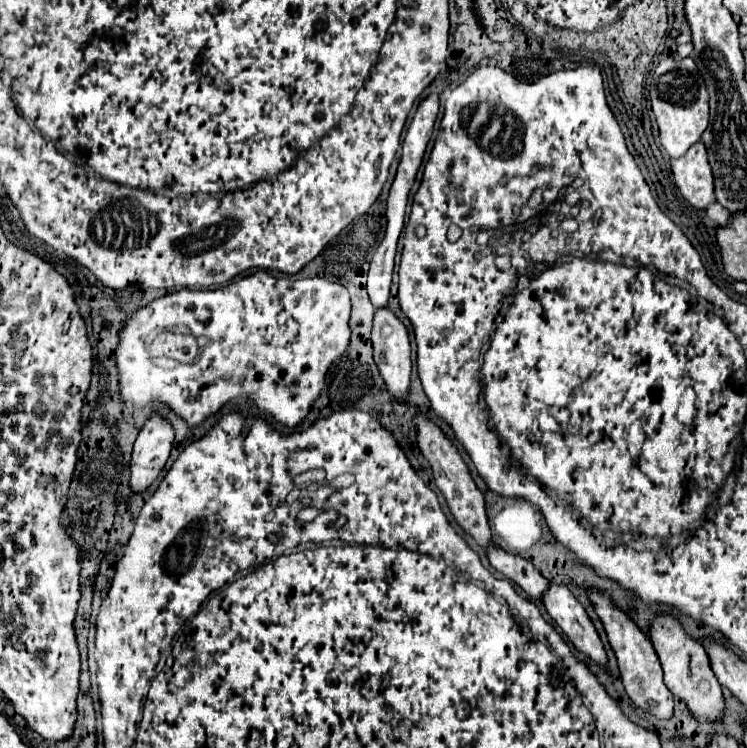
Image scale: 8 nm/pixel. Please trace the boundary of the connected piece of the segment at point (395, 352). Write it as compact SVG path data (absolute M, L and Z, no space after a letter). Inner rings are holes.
M386 305L386 309L376 309L372 321L372 345L374 345L374 361L380 369L382 379L388 385L388 391L396 397L408 395L410 385L410 339L404 323L394 315L394 311Z

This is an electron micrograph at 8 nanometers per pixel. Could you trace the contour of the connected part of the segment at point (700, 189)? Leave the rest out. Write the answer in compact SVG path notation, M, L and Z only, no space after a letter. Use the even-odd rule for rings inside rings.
M702 141L694 143L688 153L680 159L670 161L674 183L680 189L682 197L696 209L706 209L710 203L716 203L714 197L714 179L710 173L706 147Z

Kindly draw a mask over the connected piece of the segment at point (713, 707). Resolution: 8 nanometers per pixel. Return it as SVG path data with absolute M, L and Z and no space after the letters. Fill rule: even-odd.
M660 613L654 615L654 619L650 621L648 637L660 659L666 687L676 697L686 701L686 705L694 713L694 719L698 719L700 723L714 723L724 709L724 697L722 697L722 687L710 669L710 661L704 647L698 641L694 641L684 631L680 621L674 619L672 615L660 615Z

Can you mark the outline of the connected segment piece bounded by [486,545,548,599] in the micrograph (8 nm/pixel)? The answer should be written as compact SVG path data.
M488 545L486 555L490 565L498 573L512 579L516 585L520 585L532 599L540 599L542 593L548 589L548 581L534 569L534 565L528 559L520 555L512 555L500 549L498 545Z

